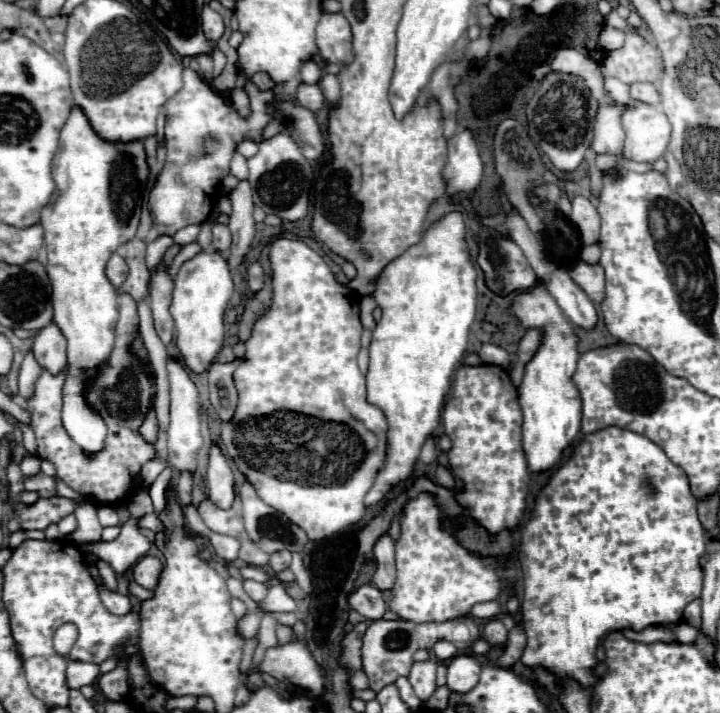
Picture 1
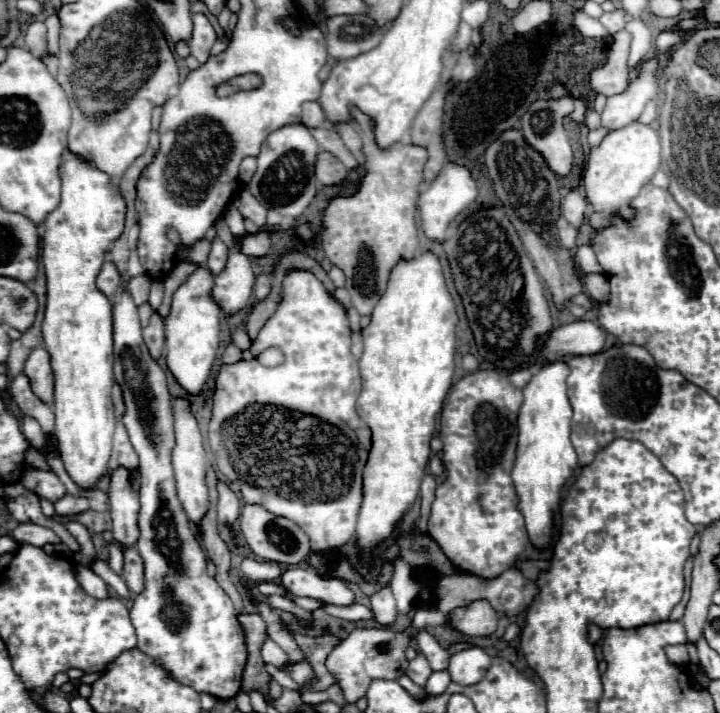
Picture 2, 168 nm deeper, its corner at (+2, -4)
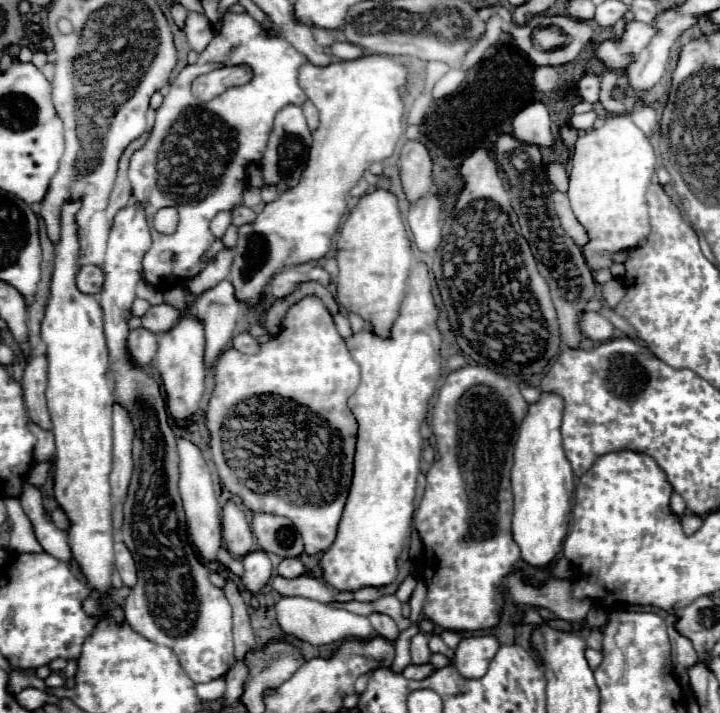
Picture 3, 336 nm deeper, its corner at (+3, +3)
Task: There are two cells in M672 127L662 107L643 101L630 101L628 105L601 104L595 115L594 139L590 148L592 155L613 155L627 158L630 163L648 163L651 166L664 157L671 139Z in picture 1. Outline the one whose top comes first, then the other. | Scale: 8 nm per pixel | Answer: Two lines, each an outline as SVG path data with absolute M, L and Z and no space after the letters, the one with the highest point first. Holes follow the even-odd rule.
M630 101L621 115L621 124L625 134L623 157L630 163L638 161L651 166L664 157L672 127L662 107Z
M601 104L598 115L595 115L594 139L590 148L592 155L623 157L625 134L621 115L625 108L621 104Z

